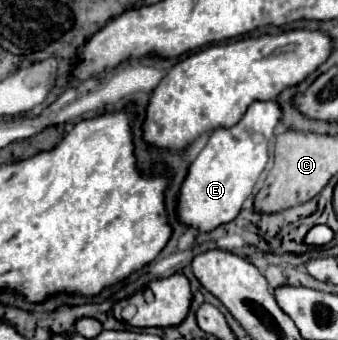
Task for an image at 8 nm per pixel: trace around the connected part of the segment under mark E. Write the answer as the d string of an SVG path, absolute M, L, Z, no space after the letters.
M252 102L236 126L218 128L210 134L208 144L188 166L180 186L176 216L184 226L210 232L238 216L242 202L252 196L252 188L266 168L268 142L278 120L280 108L276 102Z

